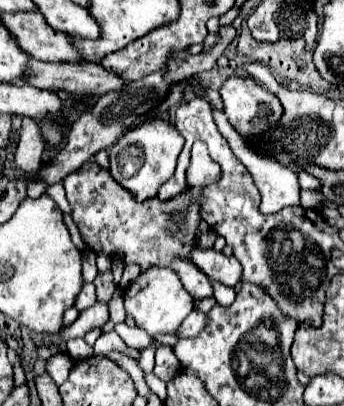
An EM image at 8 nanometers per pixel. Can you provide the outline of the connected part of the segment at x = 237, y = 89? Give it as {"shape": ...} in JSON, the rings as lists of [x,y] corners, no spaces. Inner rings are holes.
{"shape":[[[228,79],[220,89],[224,113],[232,127],[244,135],[264,135],[270,131],[270,119],[284,113],[276,95],[260,87],[254,79]]]}

